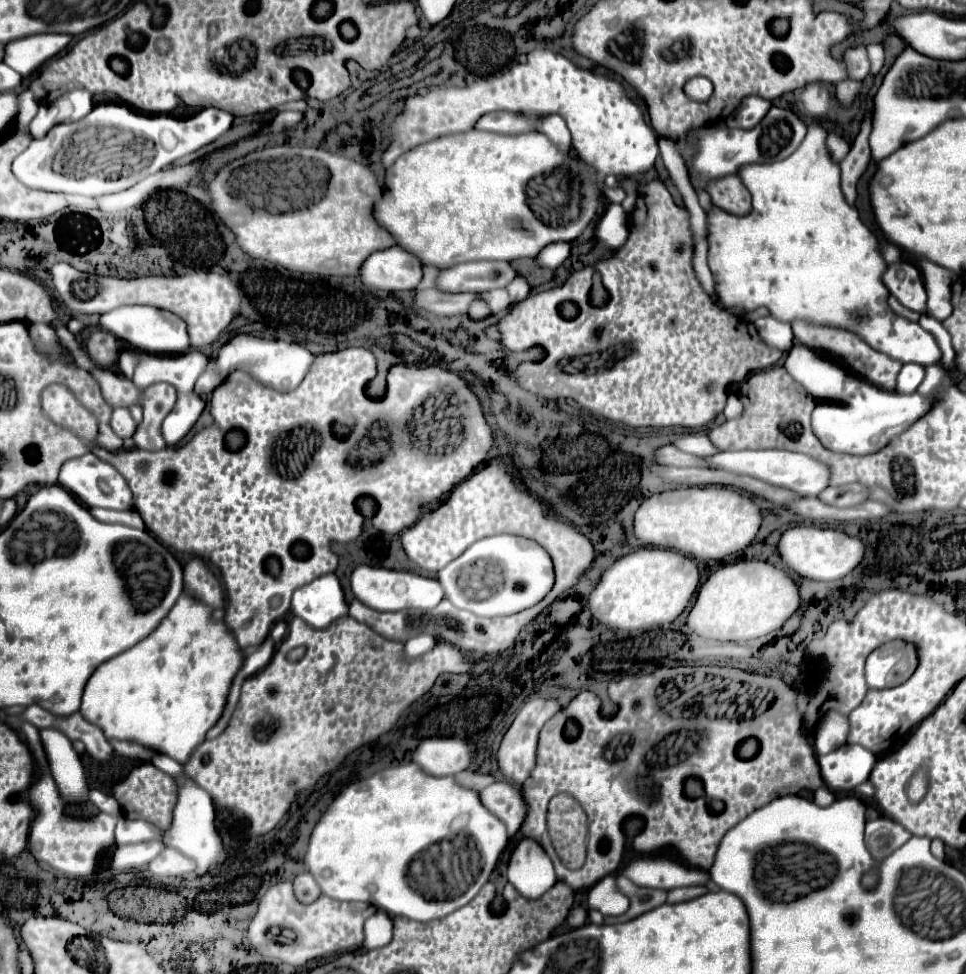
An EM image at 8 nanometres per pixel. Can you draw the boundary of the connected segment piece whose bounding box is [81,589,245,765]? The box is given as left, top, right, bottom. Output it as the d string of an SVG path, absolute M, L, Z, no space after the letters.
M183 589L173 609L153 633L149 633L135 647L101 663L95 669L83 691L81 715L89 719L89 723L97 725L109 741L131 741L151 751L163 753L183 765L205 741L205 733L213 727L213 723L219 721L233 677L243 663L245 653L237 645L227 623L213 619L213 609Z

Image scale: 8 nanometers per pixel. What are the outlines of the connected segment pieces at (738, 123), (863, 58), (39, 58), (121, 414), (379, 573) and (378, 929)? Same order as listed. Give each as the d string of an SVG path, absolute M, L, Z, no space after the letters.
M751 95L749 99L743 99L741 107L725 121L729 127L739 127L739 129L753 129L765 115L767 111L771 109L771 103L757 97L757 95Z
M857 47L857 49L847 49L845 53L845 63L849 69L849 77L861 81L867 73L869 73L869 59L867 59L867 51L865 47Z
M41 33L23 37L17 41L9 41L5 45L5 63L27 77L35 69L39 69L47 59L61 53L71 41L71 35L57 35L57 33Z
M117 407L117 409L113 409L111 427L113 427L113 431L115 431L121 439L127 439L127 437L131 437L131 435L137 431L137 423L133 421L133 417L131 417L131 413L129 413L127 407Z
M359 565L351 573L351 591L353 595L367 607L375 611L399 611L407 607L437 607L439 601L443 599L443 587L439 581L421 577L409 571L393 571L385 567L369 567L369 565Z
M377 911L373 917L365 923L365 949L379 949L391 941L393 921L385 911Z

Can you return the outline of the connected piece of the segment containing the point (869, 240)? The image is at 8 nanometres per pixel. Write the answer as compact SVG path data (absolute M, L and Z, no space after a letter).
M811 125L791 157L777 163L749 165L739 171L739 177L753 195L753 211L749 215L729 215L719 207L709 211L709 267L715 277L719 301L725 307L743 307L747 311L767 307L773 317L787 323L805 319L815 325L841 327L857 333L873 349L901 363L937 365L941 361L941 349L935 337L919 323L901 319L887 305L889 291L881 283L887 263L877 249L877 237L861 223L857 209L847 205L841 193L841 171L831 161L825 137L827 133L821 127Z

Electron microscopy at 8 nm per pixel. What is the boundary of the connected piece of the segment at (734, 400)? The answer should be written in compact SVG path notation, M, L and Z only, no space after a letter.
M731 395L731 397L727 399L727 405L725 405L725 411L723 411L723 415L725 415L727 419L733 419L733 417L737 417L741 411L743 411L743 405L741 405L739 397Z

